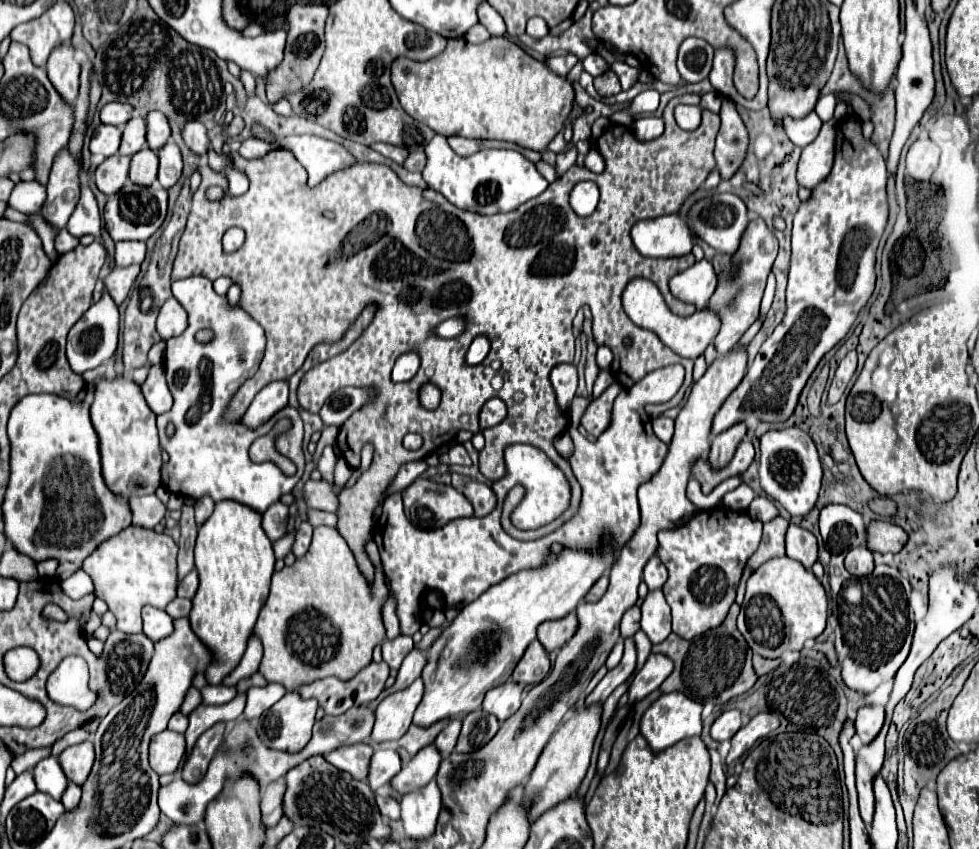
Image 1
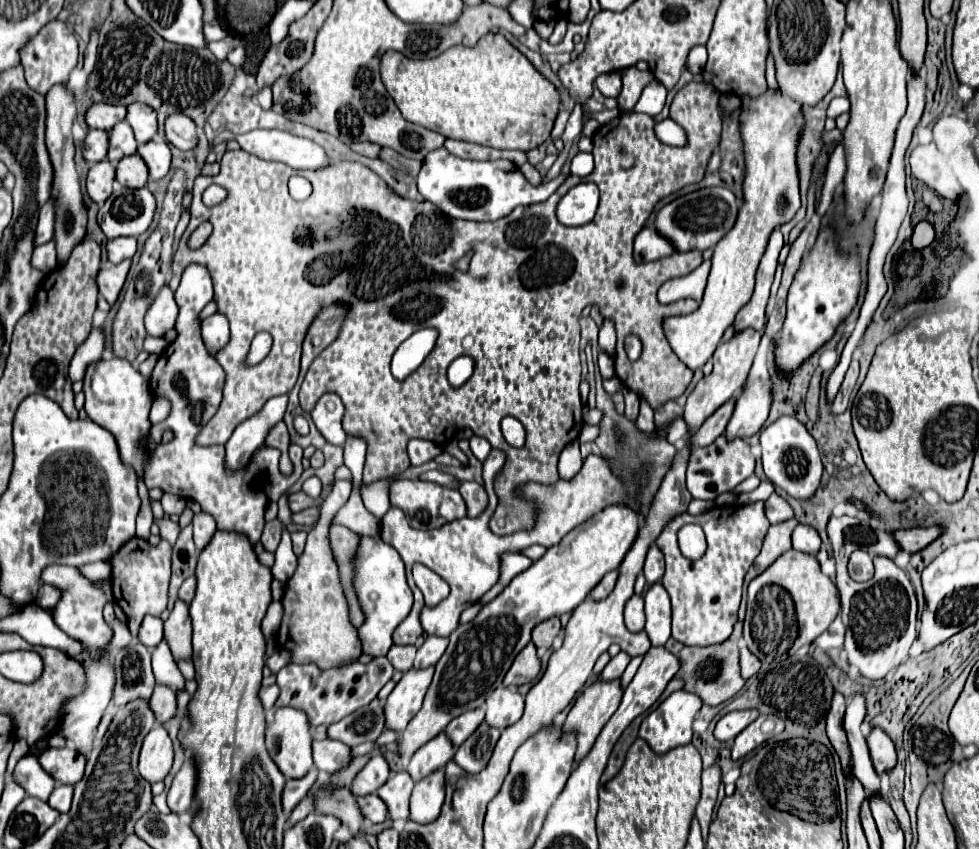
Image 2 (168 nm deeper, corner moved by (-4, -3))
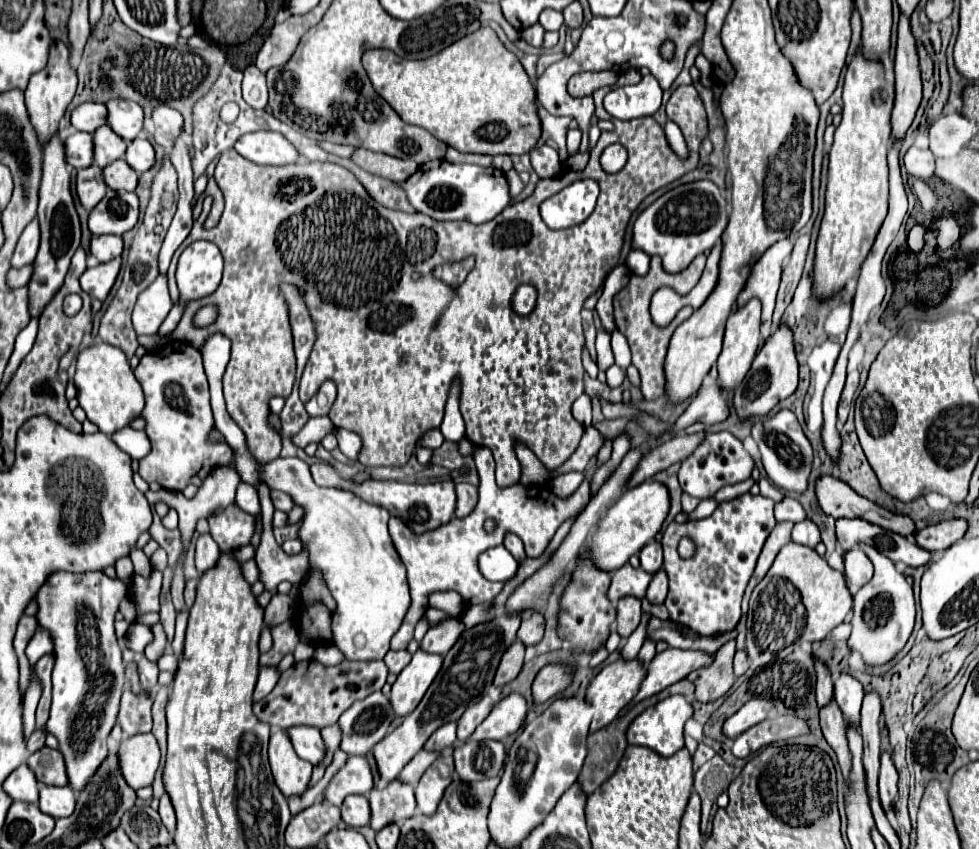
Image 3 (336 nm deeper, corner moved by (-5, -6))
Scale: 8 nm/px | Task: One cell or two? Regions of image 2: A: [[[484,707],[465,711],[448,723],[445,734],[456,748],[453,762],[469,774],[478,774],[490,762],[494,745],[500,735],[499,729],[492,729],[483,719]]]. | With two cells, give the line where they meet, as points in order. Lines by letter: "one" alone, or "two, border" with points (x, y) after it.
A: two, border (483, 722), (469, 735), (457, 748)

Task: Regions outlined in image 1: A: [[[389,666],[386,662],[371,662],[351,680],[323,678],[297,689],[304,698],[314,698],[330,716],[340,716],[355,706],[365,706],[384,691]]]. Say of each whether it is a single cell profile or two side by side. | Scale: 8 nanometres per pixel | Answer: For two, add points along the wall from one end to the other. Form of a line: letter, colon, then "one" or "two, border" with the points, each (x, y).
A: one

